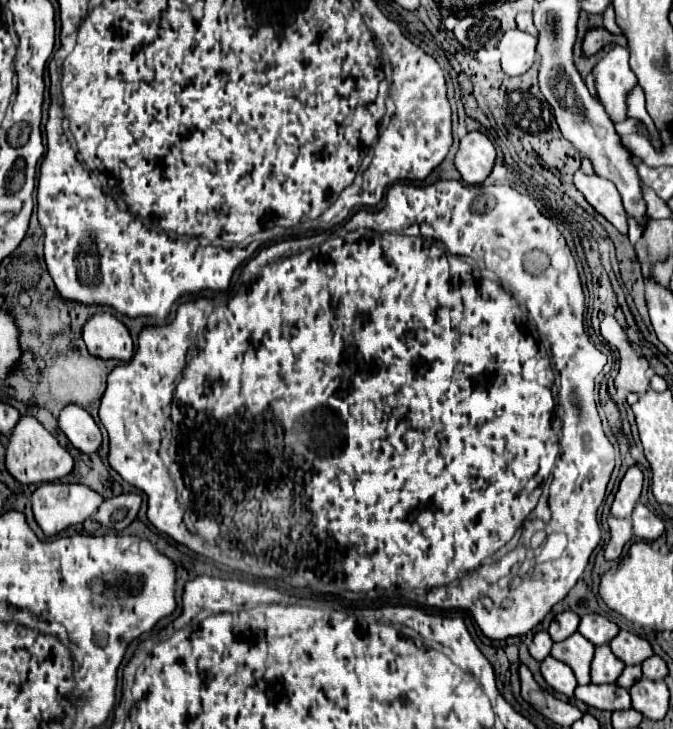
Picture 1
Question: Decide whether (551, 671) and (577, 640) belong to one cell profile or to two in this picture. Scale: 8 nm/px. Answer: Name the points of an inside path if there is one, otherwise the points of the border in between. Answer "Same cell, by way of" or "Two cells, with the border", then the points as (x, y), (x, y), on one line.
Two cells, with the border (551, 655), (552, 657), (555, 657), (556, 659), (563, 661), (570, 669), (572, 669), (576, 681), (578, 682), (578, 685)

